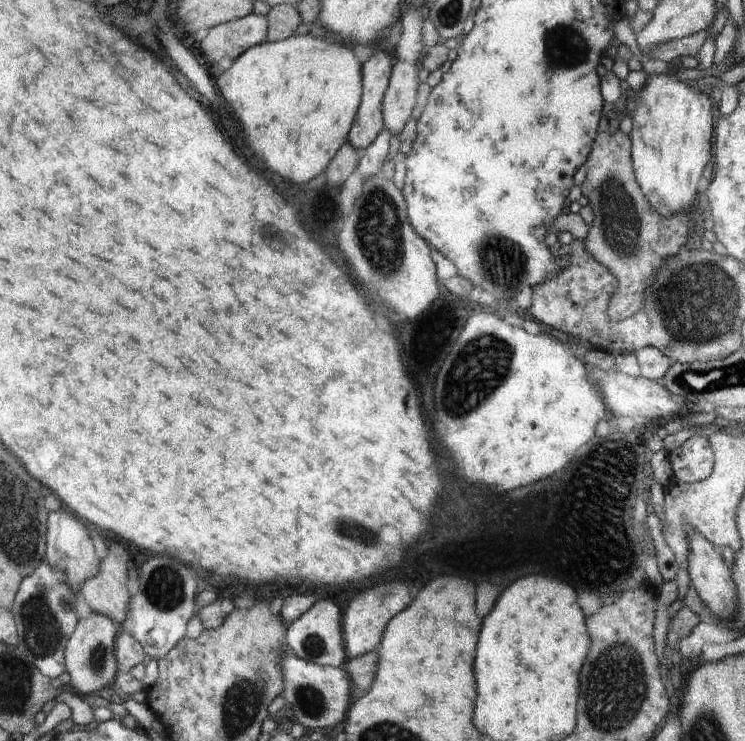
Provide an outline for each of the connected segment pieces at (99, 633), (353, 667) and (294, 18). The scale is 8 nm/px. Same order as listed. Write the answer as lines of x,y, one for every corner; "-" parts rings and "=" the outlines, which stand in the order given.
94,612
78,622
65,648
65,671
70,676
69,683
75,693
84,697
97,695
114,682
120,670
115,657
115,638
120,631
109,618
=
378,650
359,657
347,658
342,667
351,680
352,701
358,700
372,688
378,664
=
294,5
273,6
265,17
268,23
266,40
268,43
292,37
298,25
302,23

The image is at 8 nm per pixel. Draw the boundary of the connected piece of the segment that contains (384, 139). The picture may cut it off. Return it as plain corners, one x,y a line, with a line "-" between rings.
383,129
376,137
376,140
368,148
360,153
357,168
362,175
364,182
382,172
384,161
390,158
391,132

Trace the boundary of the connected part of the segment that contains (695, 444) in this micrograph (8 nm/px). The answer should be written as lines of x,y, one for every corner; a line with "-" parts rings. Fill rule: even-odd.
693,436
680,447
668,451
674,480
686,484
706,480
712,474
715,454
706,437

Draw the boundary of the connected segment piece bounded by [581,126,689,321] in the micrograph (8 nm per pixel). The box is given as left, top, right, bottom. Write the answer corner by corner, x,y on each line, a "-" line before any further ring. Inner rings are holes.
617,126
598,134
585,165
587,173
581,192
590,202
594,222
583,243
585,249
617,278
607,313
613,321
623,321
643,308
645,292
664,261
687,247
689,218
686,212
661,217
649,206
634,174
631,140

